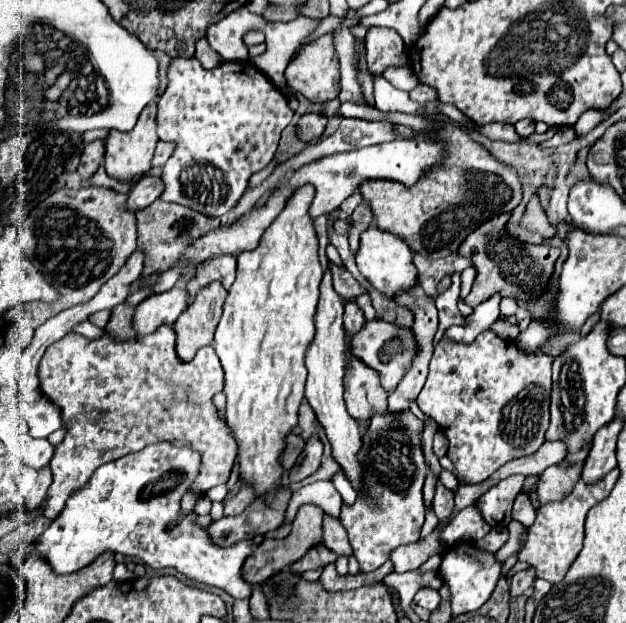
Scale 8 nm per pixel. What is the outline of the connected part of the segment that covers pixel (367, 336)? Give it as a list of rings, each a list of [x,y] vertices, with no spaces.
[[[386,321],[364,323],[360,333],[354,333],[354,337],[350,339],[350,349],[352,349],[354,357],[358,357],[364,365],[370,365],[370,369],[374,369],[378,373],[380,385],[386,391],[396,389],[398,381],[402,379],[402,375],[406,373],[406,369],[410,367],[410,363],[416,355],[412,329],[396,329],[394,325],[390,325]]]

